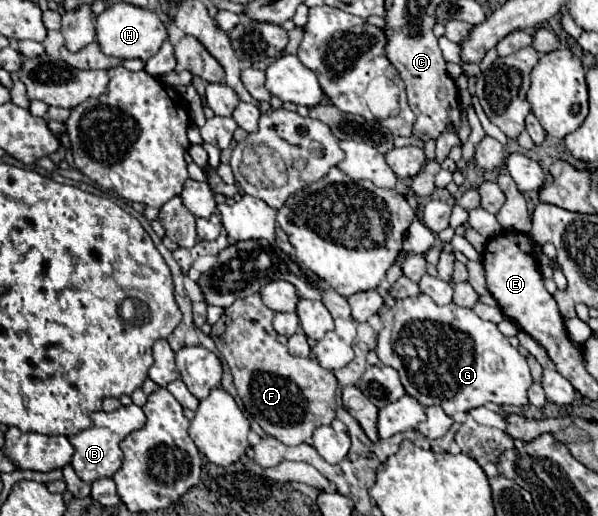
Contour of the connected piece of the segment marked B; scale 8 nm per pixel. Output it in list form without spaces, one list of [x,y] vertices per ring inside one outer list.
[[[130,404],[130,406],[120,406],[114,412],[92,412],[90,414],[92,426],[70,436],[70,444],[74,446],[74,456],[70,460],[70,466],[74,468],[74,472],[78,474],[80,480],[84,482],[94,482],[98,478],[110,478],[122,464],[122,450],[120,450],[120,442],[134,430],[142,428],[146,422],[146,416],[142,412],[140,406]]]

